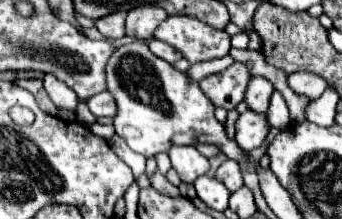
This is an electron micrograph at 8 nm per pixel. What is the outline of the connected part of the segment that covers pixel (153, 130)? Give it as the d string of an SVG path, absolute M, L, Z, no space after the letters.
M135 40L115 48L107 66L107 90L113 94L117 104L117 114L113 118L115 134L121 136L127 146L153 158L159 152L167 152L171 146L189 144L197 146L201 142L215 142L227 158L241 162L243 152L235 140L227 140L225 128L213 116L213 102L201 92L195 80L189 80L185 72L179 72L169 62L153 56L147 44Z

